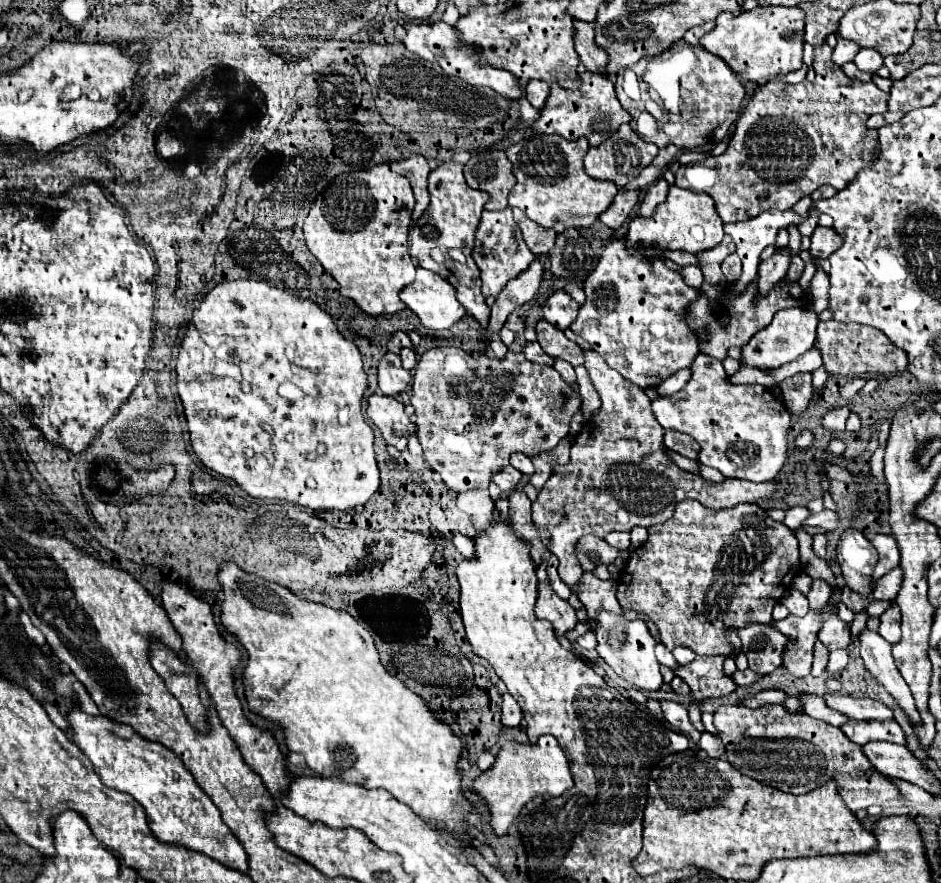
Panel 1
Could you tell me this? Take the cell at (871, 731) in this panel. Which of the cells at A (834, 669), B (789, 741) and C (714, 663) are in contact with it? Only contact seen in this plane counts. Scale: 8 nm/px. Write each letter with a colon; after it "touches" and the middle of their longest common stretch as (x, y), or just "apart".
A: apart
B: touches (850, 737)
C: apart

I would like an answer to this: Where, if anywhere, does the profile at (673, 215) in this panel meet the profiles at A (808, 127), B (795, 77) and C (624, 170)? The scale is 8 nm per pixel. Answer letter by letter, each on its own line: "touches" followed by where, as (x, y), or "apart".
A: touches (706, 194)
B: apart
C: apart

